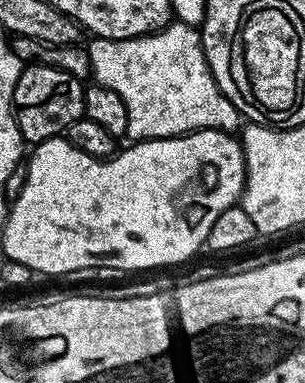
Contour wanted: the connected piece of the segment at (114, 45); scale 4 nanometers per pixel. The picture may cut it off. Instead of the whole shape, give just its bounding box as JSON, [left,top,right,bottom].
[85,21,233,140]

